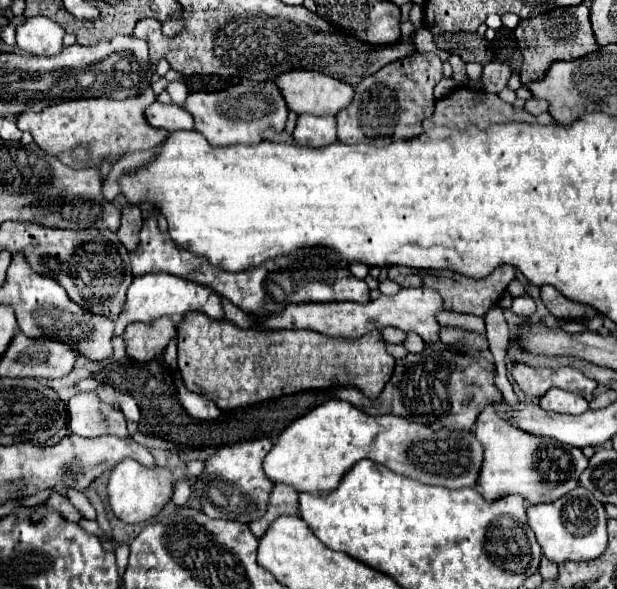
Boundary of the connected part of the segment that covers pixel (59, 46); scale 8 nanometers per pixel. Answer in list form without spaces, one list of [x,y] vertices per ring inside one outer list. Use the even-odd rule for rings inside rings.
[[[47,17],[25,19],[17,27],[17,47],[31,55],[57,55],[63,51],[65,29]]]

